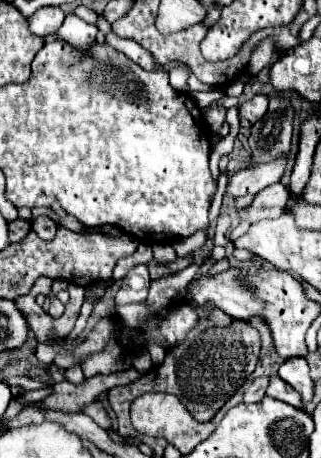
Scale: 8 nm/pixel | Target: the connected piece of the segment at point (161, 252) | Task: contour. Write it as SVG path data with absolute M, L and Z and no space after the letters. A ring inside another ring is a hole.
M155 244L153 256L157 262L169 262L169 260L173 260L173 248L169 244Z

